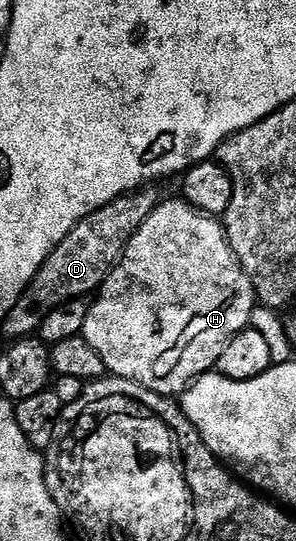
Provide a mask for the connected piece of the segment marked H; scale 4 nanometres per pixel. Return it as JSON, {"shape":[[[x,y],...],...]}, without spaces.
{"shape":[[[176,200],[176,202],[160,201],[159,207],[149,216],[149,220],[145,220],[141,224],[141,228],[137,228],[137,232],[129,240],[125,252],[119,257],[119,263],[111,267],[111,273],[107,275],[103,285],[99,287],[93,301],[88,305],[85,328],[81,337],[96,350],[97,356],[101,356],[101,360],[105,360],[108,375],[124,378],[137,383],[139,386],[149,388],[153,392],[168,396],[182,395],[183,391],[200,374],[212,373],[218,367],[221,352],[225,352],[229,340],[233,340],[233,336],[237,336],[252,325],[251,313],[254,312],[255,306],[257,307],[255,289],[251,287],[249,276],[241,268],[241,264],[229,244],[222,221],[218,217],[194,210],[188,202],[182,200]]]}

